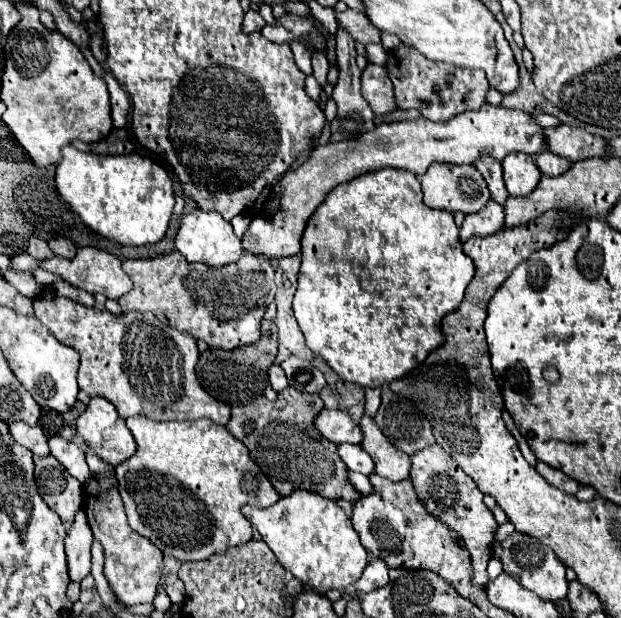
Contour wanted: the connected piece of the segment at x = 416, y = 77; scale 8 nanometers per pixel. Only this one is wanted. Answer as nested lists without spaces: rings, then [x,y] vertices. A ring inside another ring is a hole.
[[[403,44],[389,52],[385,68],[393,82],[397,108],[399,110],[415,108],[427,120],[443,122],[449,120],[451,116],[457,116],[459,112],[481,108],[487,100],[489,84],[487,78],[483,76],[483,70],[467,70],[445,62],[431,62],[421,52],[415,52],[415,48],[407,50]]]

